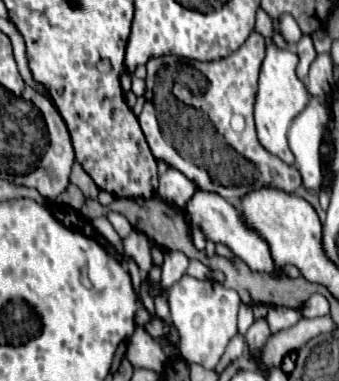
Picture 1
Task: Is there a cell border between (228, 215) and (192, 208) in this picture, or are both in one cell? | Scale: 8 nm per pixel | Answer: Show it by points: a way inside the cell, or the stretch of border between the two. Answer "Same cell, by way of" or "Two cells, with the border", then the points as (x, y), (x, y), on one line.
Same cell, by way of (219, 204)

